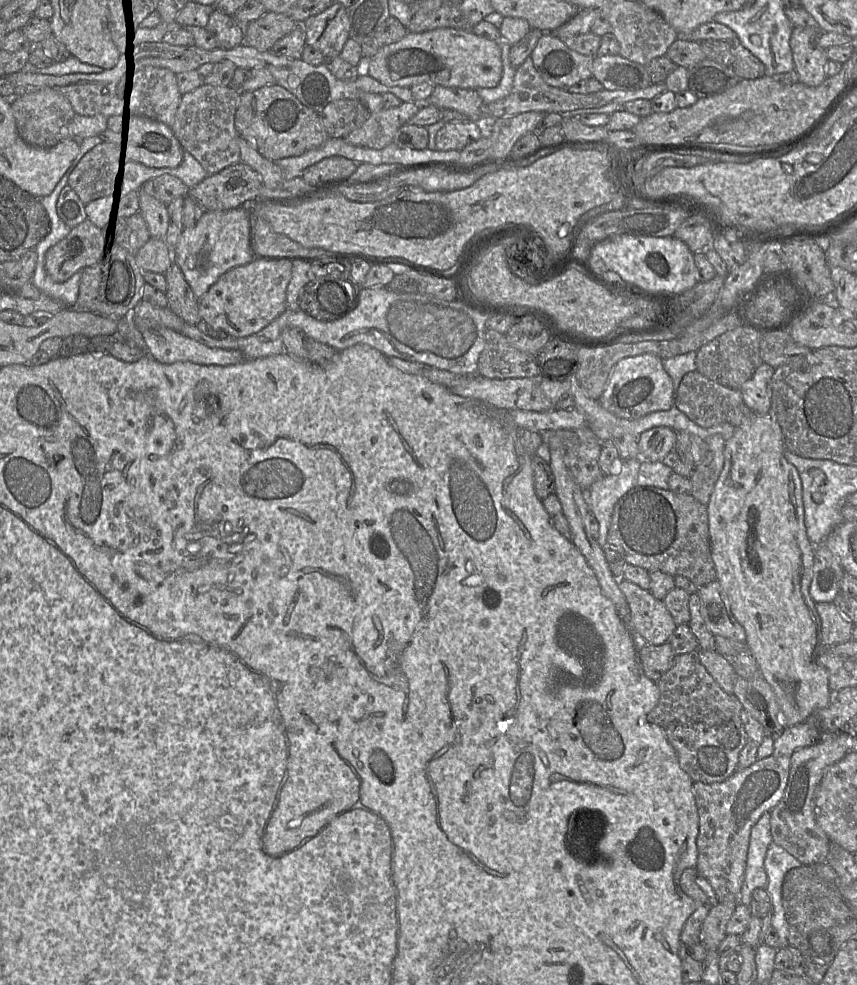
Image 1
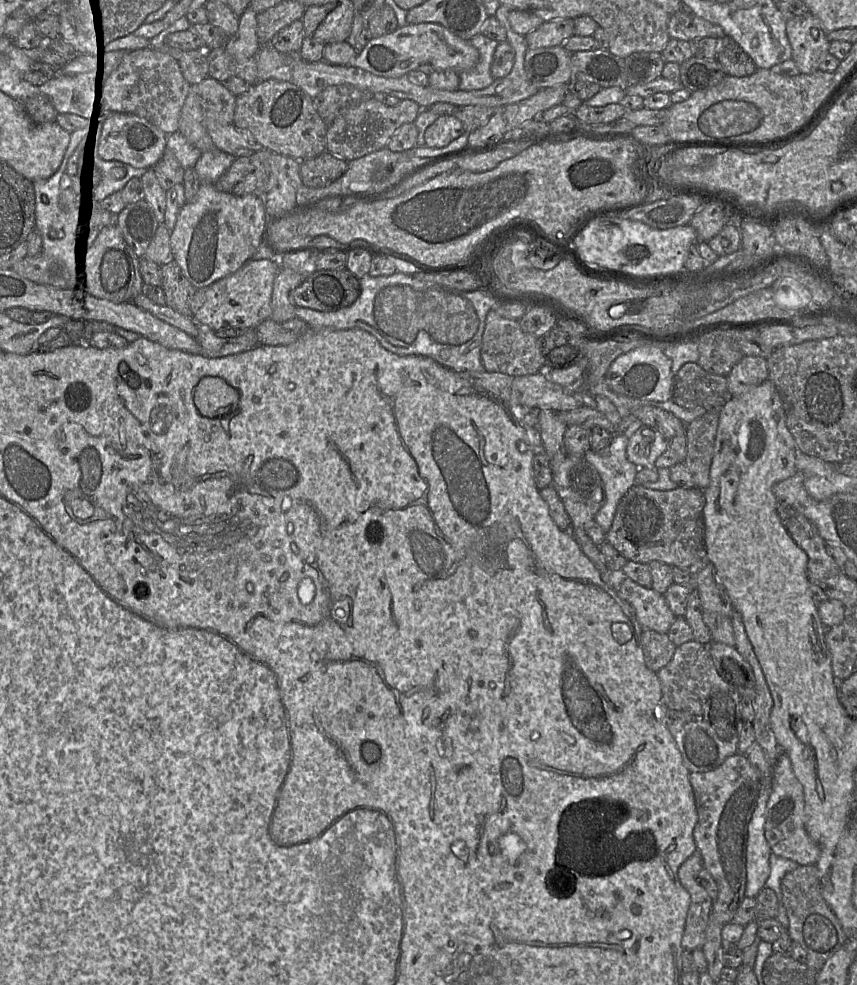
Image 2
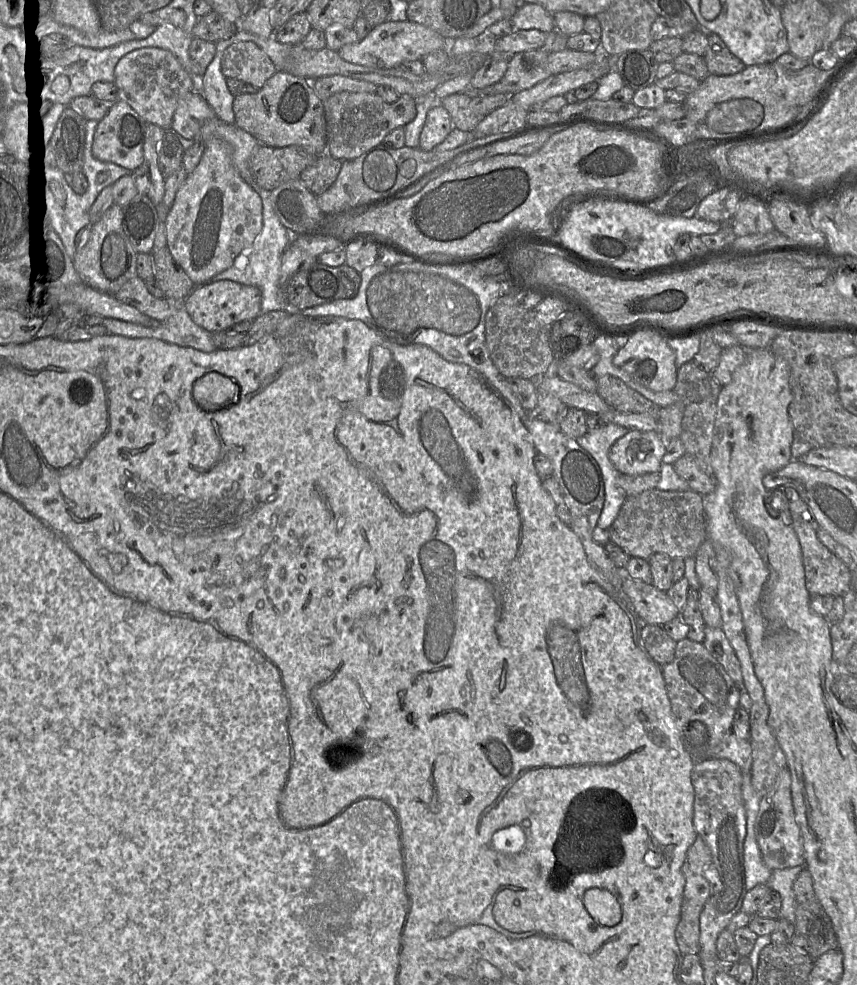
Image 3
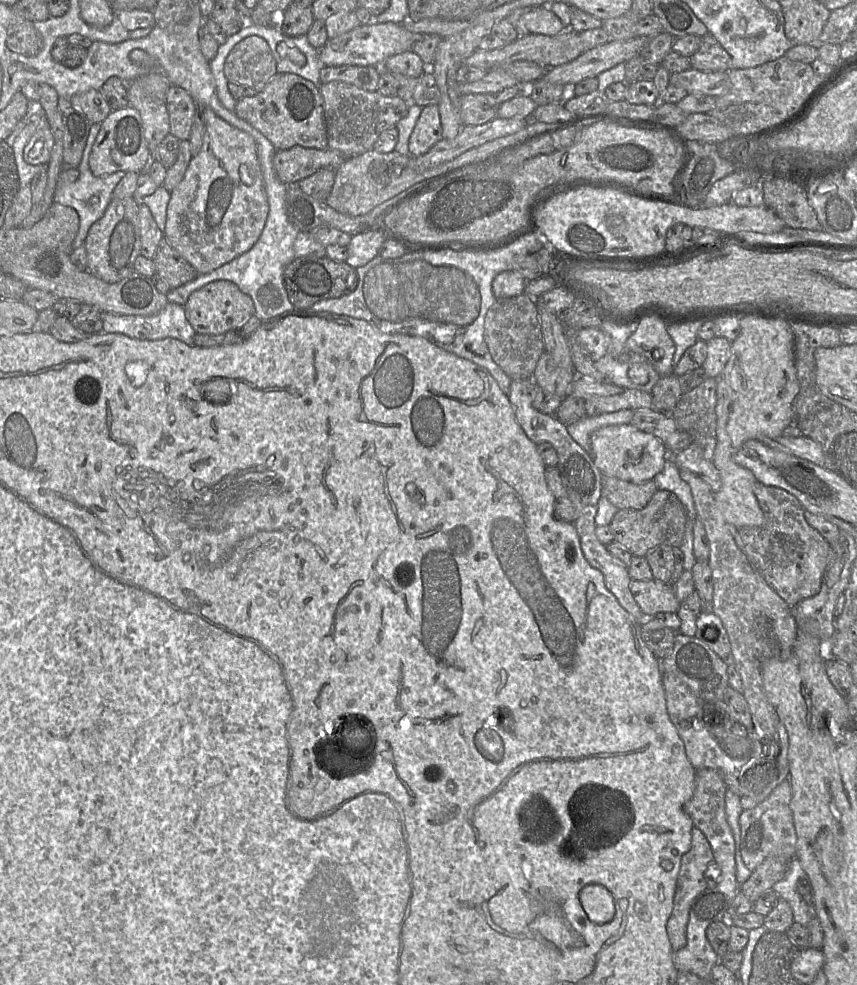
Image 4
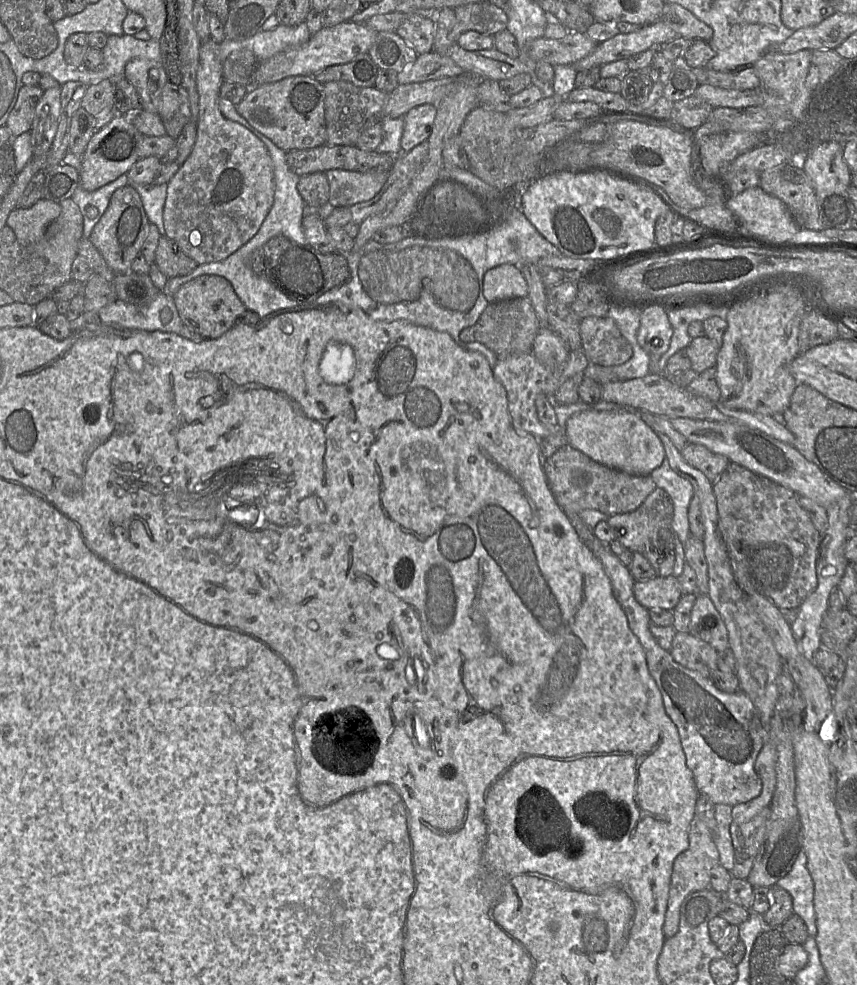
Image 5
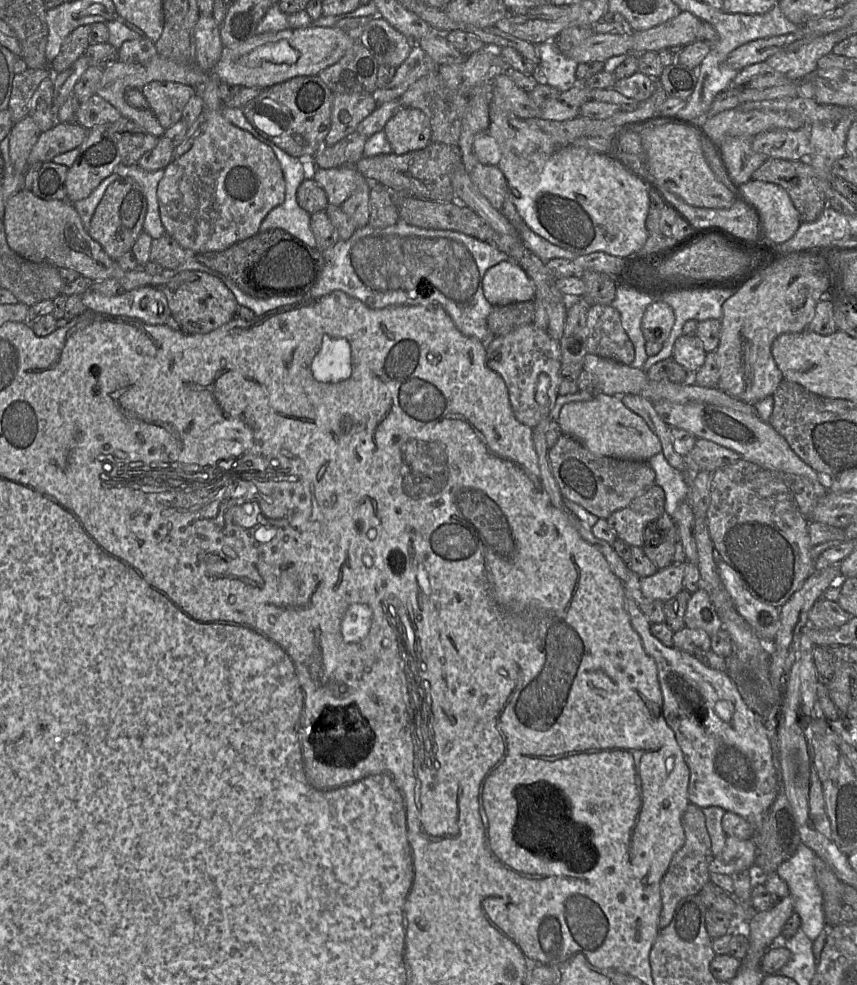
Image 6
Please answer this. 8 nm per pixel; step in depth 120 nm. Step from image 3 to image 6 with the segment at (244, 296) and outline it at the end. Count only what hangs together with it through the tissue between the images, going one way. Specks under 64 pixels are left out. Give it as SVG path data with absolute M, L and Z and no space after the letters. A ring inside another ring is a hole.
M188 270L177 273L161 288L171 315L189 334L206 334L226 324L234 317L238 302L221 279L205 272Z

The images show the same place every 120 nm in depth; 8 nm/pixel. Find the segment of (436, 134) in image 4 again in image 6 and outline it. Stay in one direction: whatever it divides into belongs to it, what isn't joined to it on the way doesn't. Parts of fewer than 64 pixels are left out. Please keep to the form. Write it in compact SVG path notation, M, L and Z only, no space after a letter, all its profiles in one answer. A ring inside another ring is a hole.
M402 107L385 124L383 131L392 153L404 155L431 142L429 118L419 109Z

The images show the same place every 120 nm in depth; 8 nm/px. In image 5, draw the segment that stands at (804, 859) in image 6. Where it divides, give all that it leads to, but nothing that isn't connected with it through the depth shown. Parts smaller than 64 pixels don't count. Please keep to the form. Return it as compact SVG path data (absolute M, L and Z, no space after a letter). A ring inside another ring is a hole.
M804 850L799 852L790 872L777 884L791 895L794 913L802 918L809 935L816 940L814 883L807 869L807 855Z

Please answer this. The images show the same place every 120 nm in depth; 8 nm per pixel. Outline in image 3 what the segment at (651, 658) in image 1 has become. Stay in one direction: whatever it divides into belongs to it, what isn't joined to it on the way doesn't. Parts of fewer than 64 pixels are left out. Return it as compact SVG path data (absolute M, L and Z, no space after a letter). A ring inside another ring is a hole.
M642 624L640 637L645 650L659 666L673 661L677 642L666 633L662 626Z

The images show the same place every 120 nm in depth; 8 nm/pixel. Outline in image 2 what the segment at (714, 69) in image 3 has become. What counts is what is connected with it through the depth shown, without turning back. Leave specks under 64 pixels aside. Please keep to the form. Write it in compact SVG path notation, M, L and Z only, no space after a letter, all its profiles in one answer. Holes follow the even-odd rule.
M729 36L721 39L721 49L716 61L721 65L726 75L744 77L752 75L758 67L750 56Z

